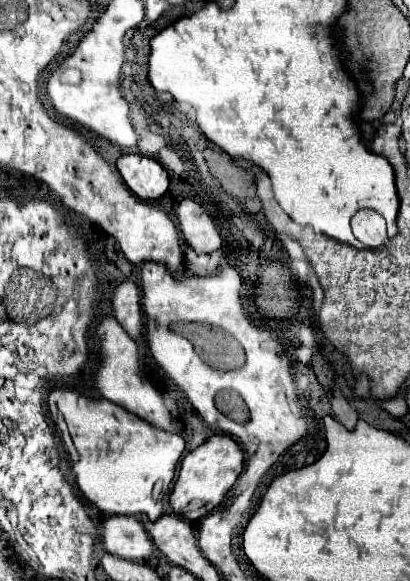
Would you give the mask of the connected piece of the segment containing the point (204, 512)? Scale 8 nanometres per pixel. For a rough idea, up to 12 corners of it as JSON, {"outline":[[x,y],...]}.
{"outline":[[226,434],[190,450],[170,494],[176,514],[198,522],[220,506],[244,468]]}

